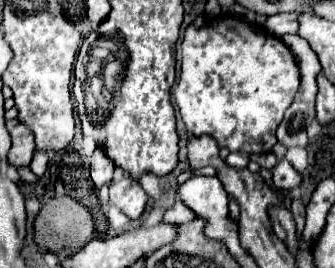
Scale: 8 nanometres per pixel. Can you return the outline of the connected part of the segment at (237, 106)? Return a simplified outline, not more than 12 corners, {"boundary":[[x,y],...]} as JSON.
{"boundary":[[230,16],[186,28],[174,98],[194,136],[270,152],[298,66]]}

